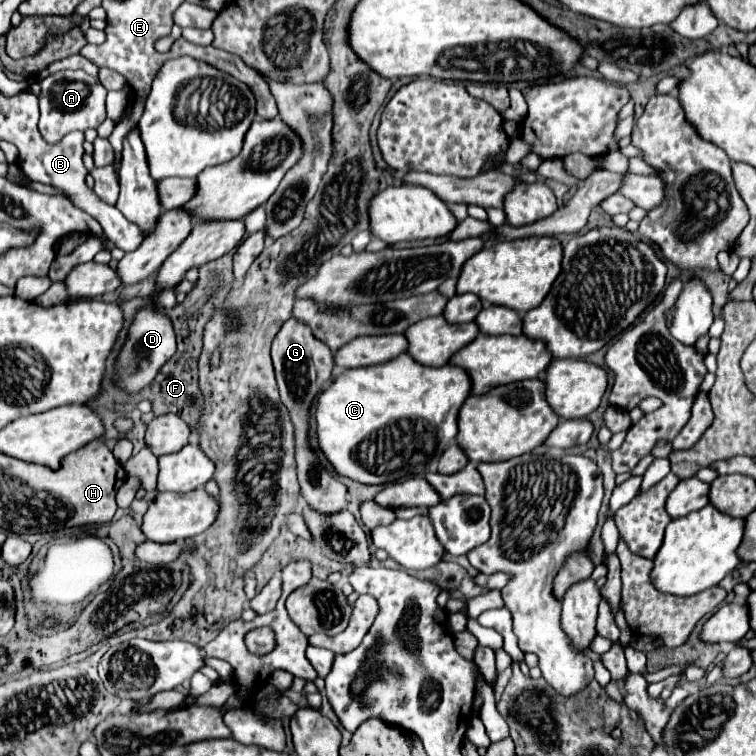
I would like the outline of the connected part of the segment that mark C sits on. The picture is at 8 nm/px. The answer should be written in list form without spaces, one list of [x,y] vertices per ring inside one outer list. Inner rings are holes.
[[[408,353],[398,355],[390,363],[348,369],[318,397],[320,449],[340,475],[360,483],[378,485],[424,475],[432,461],[438,467],[442,451],[458,435],[458,411],[470,389],[470,377],[462,367],[426,367]],[[420,447],[422,451],[410,453]]]

